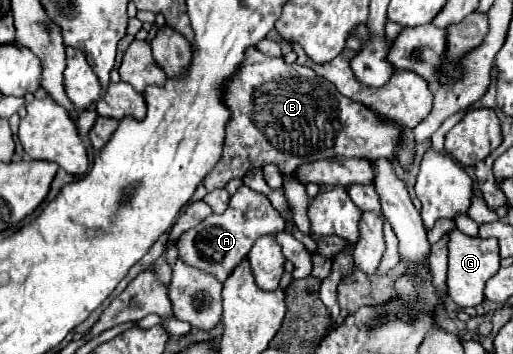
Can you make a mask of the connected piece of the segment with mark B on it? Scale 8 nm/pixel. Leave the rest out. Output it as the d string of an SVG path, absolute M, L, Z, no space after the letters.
M255 46L245 50L245 60L227 80L223 102L231 110L225 126L223 156L205 176L205 188L217 190L233 178L243 178L257 164L279 164L281 174L295 172L297 166L333 156L347 158L391 158L401 130L391 120L379 118L373 110L337 92L311 68L287 64L283 58L269 58Z

